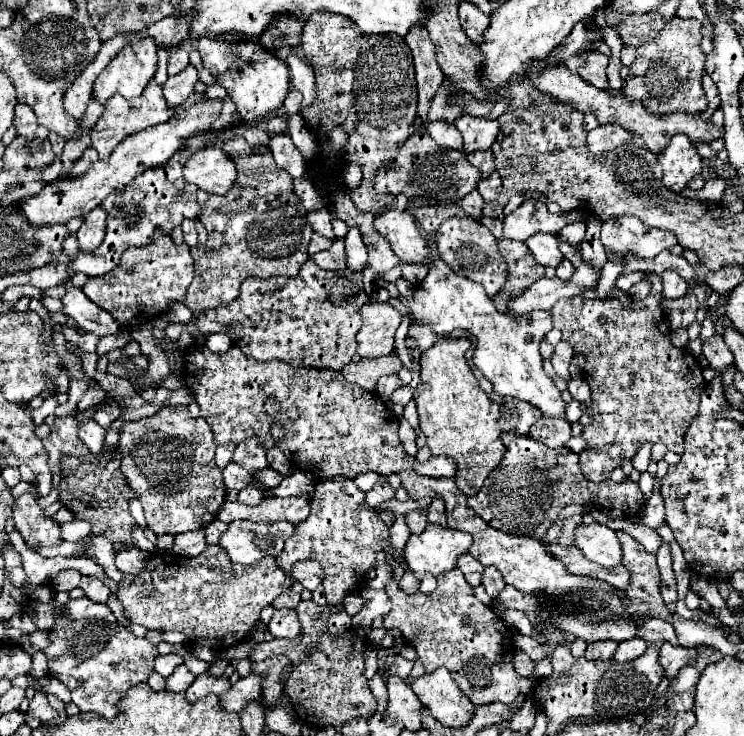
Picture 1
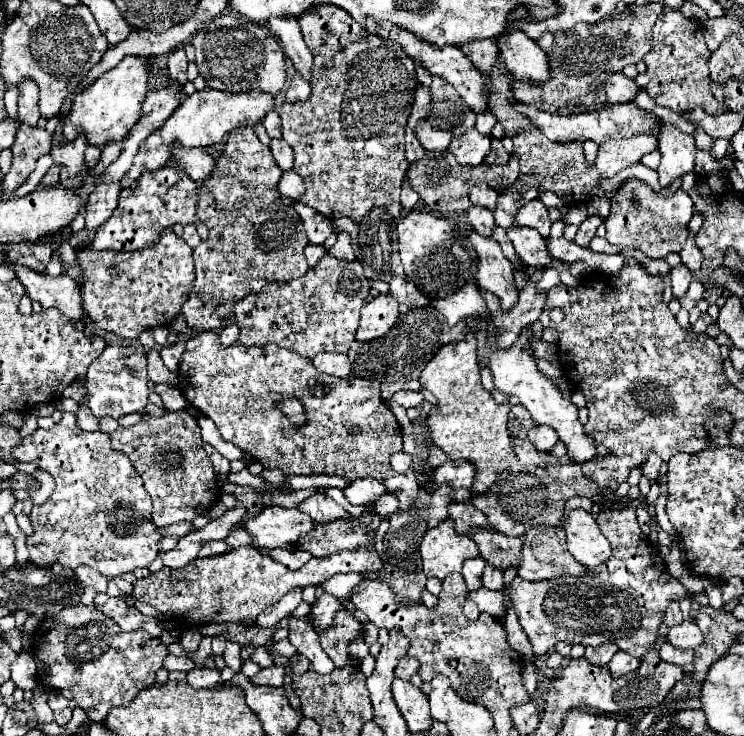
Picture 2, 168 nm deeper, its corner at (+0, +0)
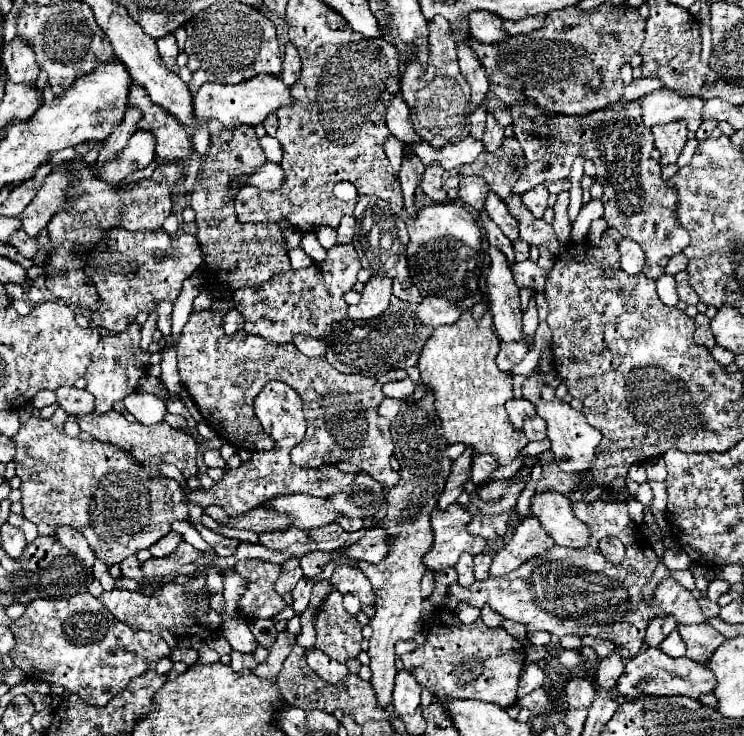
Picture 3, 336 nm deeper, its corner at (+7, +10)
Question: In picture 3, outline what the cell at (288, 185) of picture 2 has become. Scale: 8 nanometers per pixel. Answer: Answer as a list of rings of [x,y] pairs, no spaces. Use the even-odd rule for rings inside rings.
[[[265,162],[263,168],[259,168],[255,174],[231,182],[229,198],[233,200],[235,194],[239,192],[239,188],[243,188],[245,184],[247,184],[247,186],[257,186],[257,188],[261,188],[261,190],[275,190],[275,188],[281,186],[281,182],[283,182],[283,168],[281,168],[279,164]]]

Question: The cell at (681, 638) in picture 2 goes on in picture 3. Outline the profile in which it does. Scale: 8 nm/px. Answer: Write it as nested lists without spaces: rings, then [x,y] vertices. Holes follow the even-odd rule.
[[[693,624],[693,626],[677,626],[681,638],[687,644],[687,658],[695,660],[699,664],[707,664],[717,646],[725,640],[723,634],[719,634],[709,624]]]

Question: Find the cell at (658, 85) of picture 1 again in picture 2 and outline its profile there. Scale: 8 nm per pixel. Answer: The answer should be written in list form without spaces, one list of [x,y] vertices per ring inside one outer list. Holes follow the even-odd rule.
[[[664,8],[662,16],[652,28],[652,50],[644,56],[646,76],[650,80],[644,90],[658,106],[674,112],[686,112],[700,106],[706,112],[716,114],[722,106],[712,96],[708,86],[708,58],[710,50],[704,44],[702,24],[682,16],[680,10]]]

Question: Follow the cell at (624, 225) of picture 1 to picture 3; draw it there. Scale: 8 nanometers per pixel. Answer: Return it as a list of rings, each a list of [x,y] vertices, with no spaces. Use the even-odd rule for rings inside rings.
[[[635,100],[625,104],[627,108],[623,108],[623,112],[611,112],[607,106],[583,118],[547,112],[547,116],[551,116],[551,124],[531,124],[523,104],[515,104],[511,110],[513,130],[525,152],[527,164],[513,192],[525,194],[537,184],[549,184],[567,178],[577,156],[591,160],[597,168],[597,182],[605,186],[605,194],[601,198],[605,206],[603,218],[615,230],[619,230],[623,238],[631,238],[643,248],[647,258],[643,274],[657,280],[663,274],[659,260],[679,254],[689,244],[689,236],[675,218],[677,194],[667,182],[661,180],[659,162],[651,158],[655,148],[651,128],[643,124],[643,118],[639,116],[639,104],[635,104]]]

